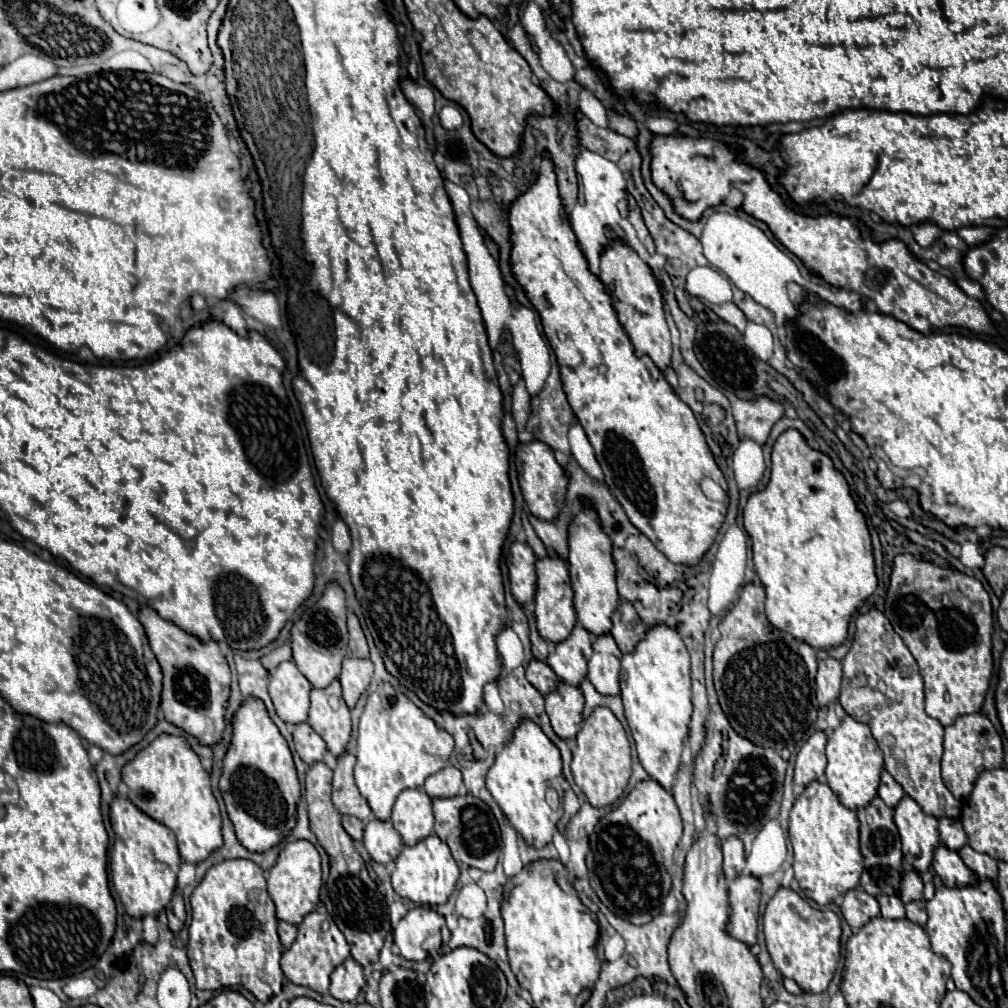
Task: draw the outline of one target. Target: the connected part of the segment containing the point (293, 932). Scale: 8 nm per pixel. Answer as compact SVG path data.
M279 922L279 938L281 938L281 944L285 948L289 948L293 942L295 942L295 936L297 936L297 926L289 924L289 922Z

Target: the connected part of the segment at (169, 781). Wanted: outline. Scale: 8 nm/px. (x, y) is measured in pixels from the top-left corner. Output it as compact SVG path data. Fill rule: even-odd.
M159 734L149 746L139 750L131 762L123 766L123 782L127 784L129 800L147 816L173 830L183 860L197 864L223 844L221 814L211 792L209 774L199 756L183 736Z

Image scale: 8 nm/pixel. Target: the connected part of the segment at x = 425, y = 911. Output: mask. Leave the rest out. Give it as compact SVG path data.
M417 906L401 918L393 930L395 944L401 950L401 956L407 960L421 962L427 958L427 952L421 948L423 940L445 926L445 918L429 906Z

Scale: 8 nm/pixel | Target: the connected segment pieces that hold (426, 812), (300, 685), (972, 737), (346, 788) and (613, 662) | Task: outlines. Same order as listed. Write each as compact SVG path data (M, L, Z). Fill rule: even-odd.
M423 788L403 790L393 806L391 824L401 834L405 846L413 846L433 832L431 798Z
M281 662L269 672L269 694L281 720L299 724L307 720L309 680L299 672L295 662Z
M981 712L959 716L951 726L945 726L943 748L945 748L943 760L941 760L943 782L945 782L945 786L951 790L951 794L957 800L965 800L971 794L973 784L975 784L977 776L983 770L991 770L991 768L1001 768L1003 766L1001 736L997 734L997 730L991 724L991 720L985 714L981 714Z
M343 754L337 760L337 768L333 774L333 804L341 814L357 816L359 820L371 818L371 808L367 800L361 796L359 788L353 780L353 768L355 768L355 754Z
M609 632L595 636L587 678L597 688L597 692L619 694L619 670L621 670L621 650L613 640L613 636Z

